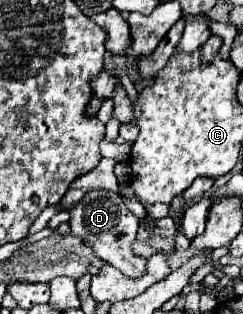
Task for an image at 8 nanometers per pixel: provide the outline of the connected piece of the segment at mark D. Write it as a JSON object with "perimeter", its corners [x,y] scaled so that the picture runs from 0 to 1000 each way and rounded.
{"perimeter":[[[366,608],[342,640],[325,653],[309,653],[292,672],[292,736],[350,761],[399,818],[432,825],[440,838],[457,838],[465,850],[481,850],[514,882],[539,882],[539,889],[572,889],[580,876],[605,869],[605,850],[597,850],[597,825],[580,818],[556,818],[539,806],[539,787],[547,787],[547,761],[564,748],[564,729],[572,729],[572,697],[514,659],[506,634],[481,621],[481,615],[457,615],[457,608]]]}

